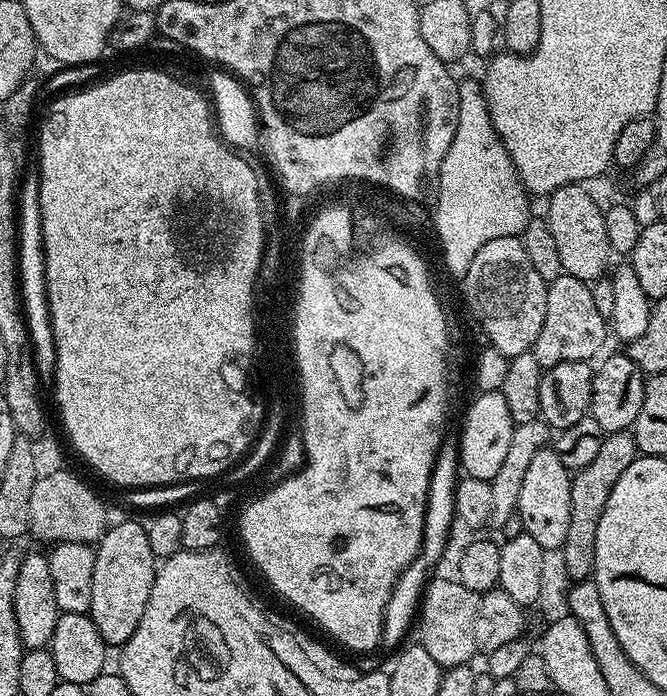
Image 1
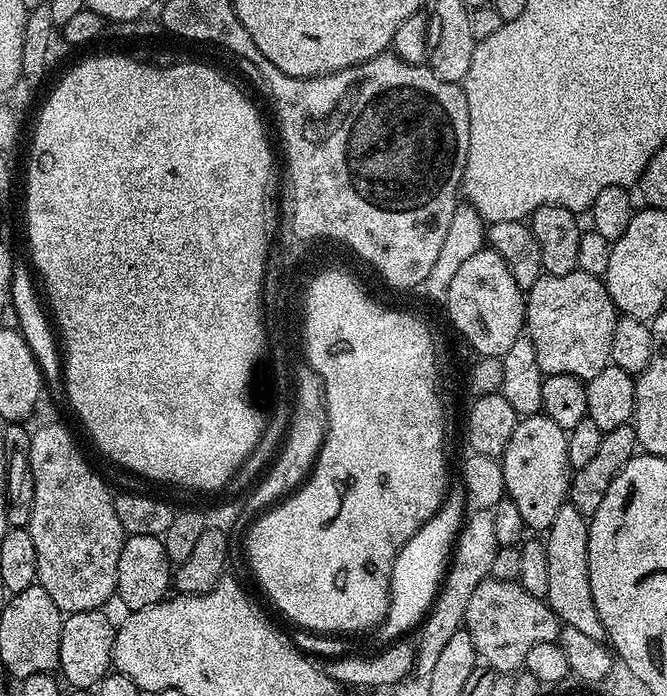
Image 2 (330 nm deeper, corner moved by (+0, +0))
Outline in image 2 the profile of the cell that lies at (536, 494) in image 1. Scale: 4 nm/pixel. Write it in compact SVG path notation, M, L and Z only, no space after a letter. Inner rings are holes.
M543 414L523 417L517 423L514 434L510 434L510 442L502 457L504 490L507 499L518 506L525 529L532 531L533 528L536 531L533 533L547 533L558 510L568 499L570 469L566 458L567 437L565 428Z

